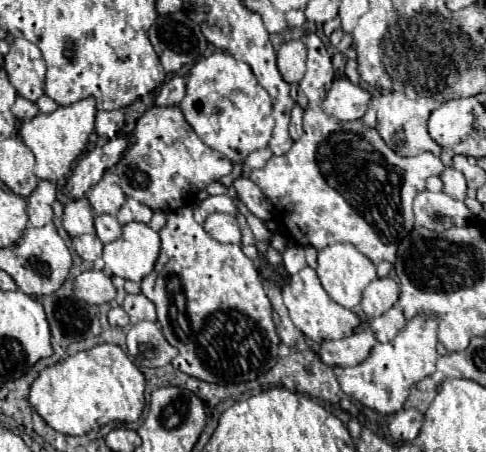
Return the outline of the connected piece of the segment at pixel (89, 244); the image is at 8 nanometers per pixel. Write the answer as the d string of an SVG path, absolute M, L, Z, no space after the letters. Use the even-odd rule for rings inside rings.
M93 232L93 234L83 234L83 236L75 236L73 240L71 240L71 244L73 244L73 248L75 248L75 252L83 258L83 260L95 260L95 258L99 258L101 256L101 252L103 252L103 244L101 244L101 240L97 238L97 234Z

